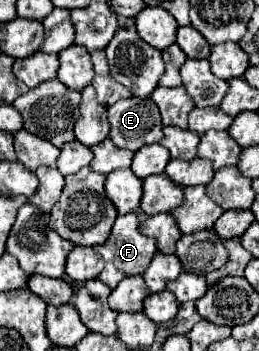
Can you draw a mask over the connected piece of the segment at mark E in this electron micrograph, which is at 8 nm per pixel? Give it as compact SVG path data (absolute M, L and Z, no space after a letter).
M124 98L108 108L110 140L132 152L162 140L158 106L150 98Z

